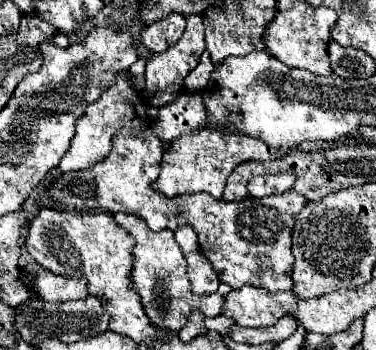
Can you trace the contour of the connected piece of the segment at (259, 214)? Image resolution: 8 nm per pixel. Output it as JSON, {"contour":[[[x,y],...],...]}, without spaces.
{"contour":[[[122,128],[120,132],[116,132],[114,136],[114,148],[108,154],[108,158],[104,162],[98,162],[94,168],[90,170],[78,170],[78,172],[68,172],[68,174],[60,174],[56,180],[52,180],[50,188],[48,188],[48,196],[50,200],[54,200],[56,204],[64,204],[68,210],[94,210],[94,208],[102,208],[106,212],[128,212],[128,214],[136,214],[142,216],[148,224],[150,230],[176,230],[180,224],[192,224],[196,234],[198,234],[198,244],[200,244],[200,252],[210,260],[212,268],[216,270],[220,282],[226,282],[228,286],[242,288],[244,284],[254,284],[254,286],[262,286],[270,292],[276,290],[290,290],[292,288],[292,270],[294,270],[294,256],[292,256],[292,228],[294,228],[294,220],[300,214],[300,208],[304,208],[304,204],[308,202],[304,196],[300,196],[294,190],[288,190],[284,194],[274,194],[274,196],[266,196],[266,198],[252,198],[246,196],[240,202],[226,202],[226,200],[216,200],[210,194],[182,194],[182,196],[174,196],[174,198],[166,198],[160,196],[158,192],[152,190],[152,182],[158,178],[160,172],[160,156],[162,156],[162,142],[160,138],[152,132],[152,128],[144,128],[144,130],[132,130],[132,128]]]}

